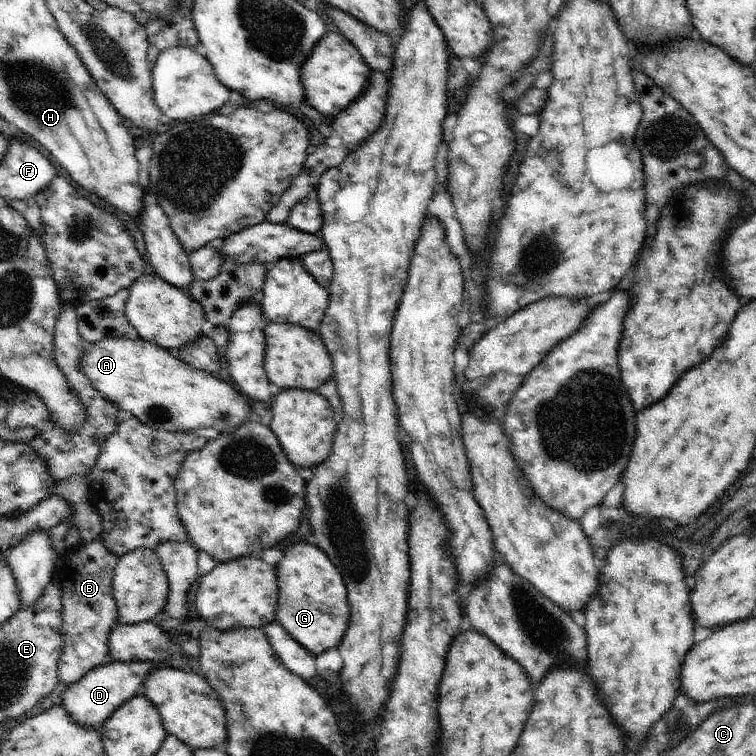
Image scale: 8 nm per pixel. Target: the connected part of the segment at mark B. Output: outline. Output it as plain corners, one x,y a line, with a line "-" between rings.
102,536
74,550
68,550
60,556
62,562
62,634
64,650
58,662
58,680
64,686
76,684
88,672
102,665
108,656
108,636
110,630
119,624
118,606
113,595
114,571
118,556
108,552
102,544

